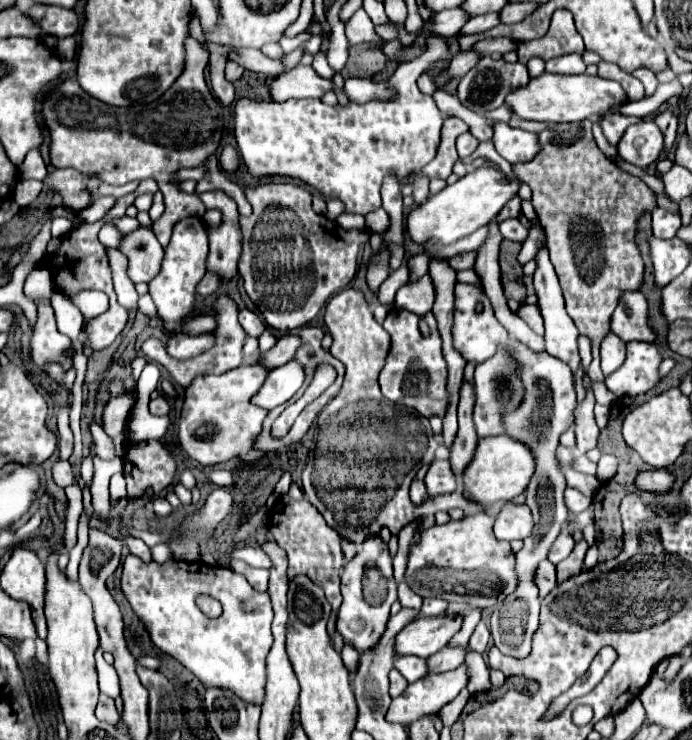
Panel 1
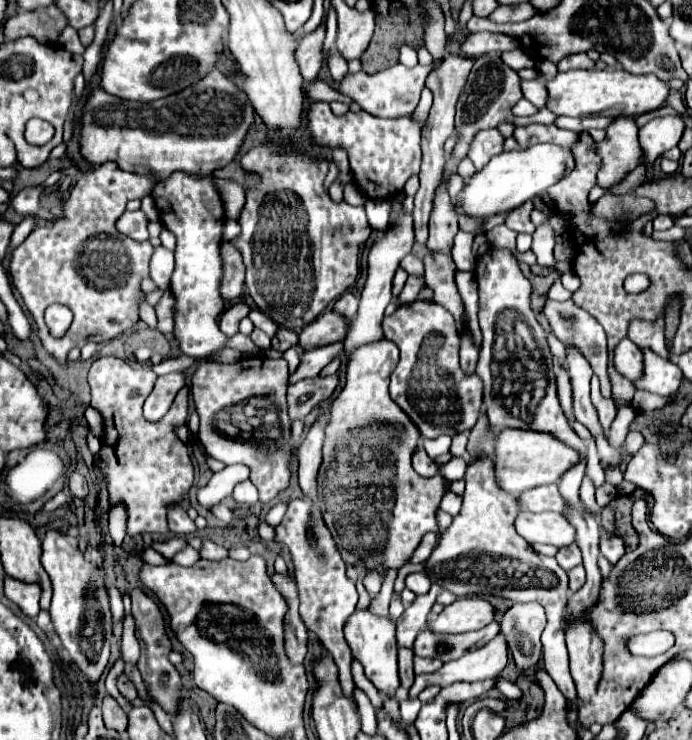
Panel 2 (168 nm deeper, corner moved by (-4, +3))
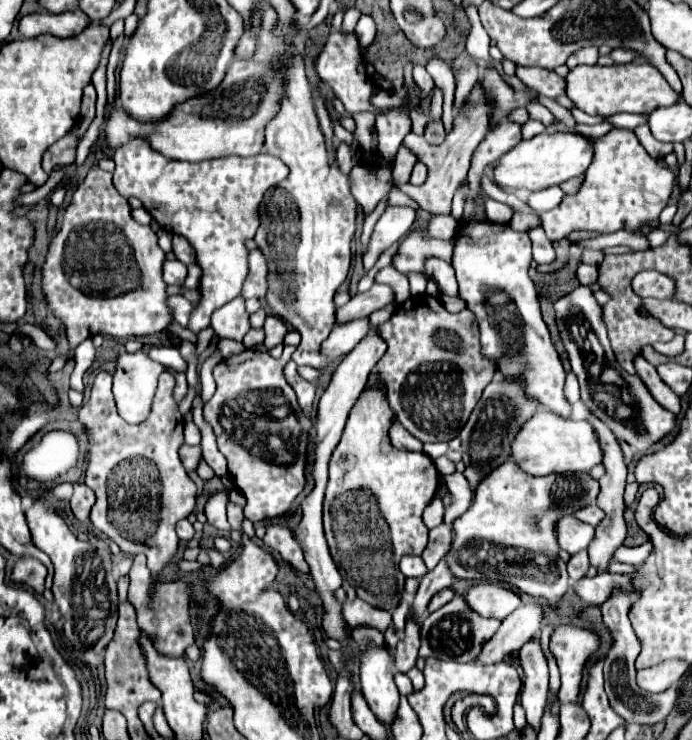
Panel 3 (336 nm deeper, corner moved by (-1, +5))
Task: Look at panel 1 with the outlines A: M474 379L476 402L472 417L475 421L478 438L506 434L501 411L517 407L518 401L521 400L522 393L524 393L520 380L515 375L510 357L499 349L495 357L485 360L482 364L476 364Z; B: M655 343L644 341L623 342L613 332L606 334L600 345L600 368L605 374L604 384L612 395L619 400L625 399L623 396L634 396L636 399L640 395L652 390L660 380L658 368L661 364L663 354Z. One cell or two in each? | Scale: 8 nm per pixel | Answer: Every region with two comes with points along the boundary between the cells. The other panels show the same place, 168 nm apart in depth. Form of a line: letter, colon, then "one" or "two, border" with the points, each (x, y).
A: one
B: two, border (626, 343), (622, 364), (605, 376)

